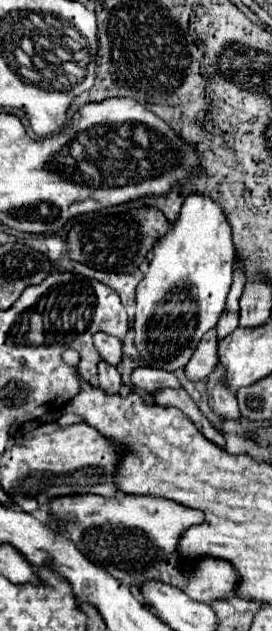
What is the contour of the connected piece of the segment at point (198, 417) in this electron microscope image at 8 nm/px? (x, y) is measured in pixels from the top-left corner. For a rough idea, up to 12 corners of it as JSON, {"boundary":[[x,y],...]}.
{"boundary":[[183,387],[153,393],[159,405],[181,409],[197,429],[223,447],[223,435],[211,427],[205,415]]}

